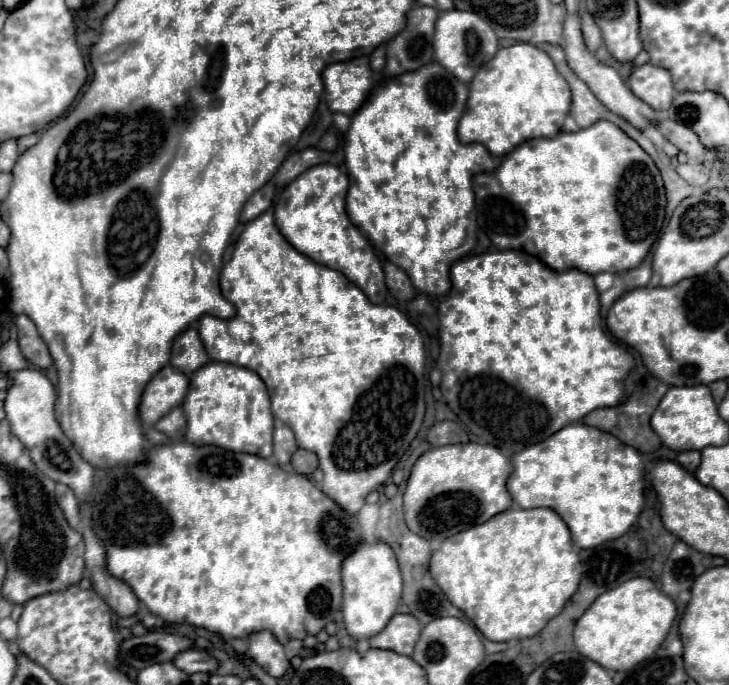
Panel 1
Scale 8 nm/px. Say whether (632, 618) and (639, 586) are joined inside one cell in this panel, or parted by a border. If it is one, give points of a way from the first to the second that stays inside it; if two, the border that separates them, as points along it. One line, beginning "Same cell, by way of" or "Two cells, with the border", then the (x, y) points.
Same cell, by way of (629, 594)

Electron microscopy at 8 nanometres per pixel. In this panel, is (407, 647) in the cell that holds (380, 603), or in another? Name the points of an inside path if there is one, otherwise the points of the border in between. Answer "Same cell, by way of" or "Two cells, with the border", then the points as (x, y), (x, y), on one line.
Two cells, with the border (367, 642), (372, 637), (378, 635), (380, 631), (383, 631), (390, 622), (390, 619), (399, 612)

